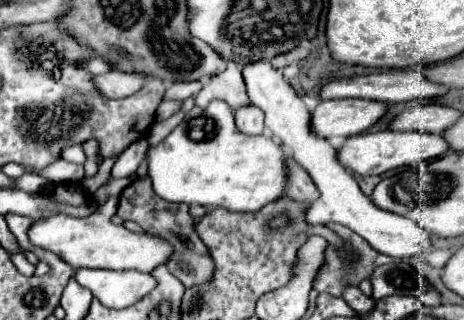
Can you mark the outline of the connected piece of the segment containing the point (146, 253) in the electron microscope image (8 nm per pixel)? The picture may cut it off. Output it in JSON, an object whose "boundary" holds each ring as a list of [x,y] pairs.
{"boundary":[[[112,196],[89,217],[77,219],[69,215],[53,215],[49,219],[35,221],[29,229],[29,239],[33,245],[57,253],[71,267],[91,267],[91,269],[139,269],[153,271],[159,265],[165,265],[173,255],[173,247],[163,237],[151,233],[133,233],[123,225],[113,225],[111,215],[117,211],[119,197]]]}

